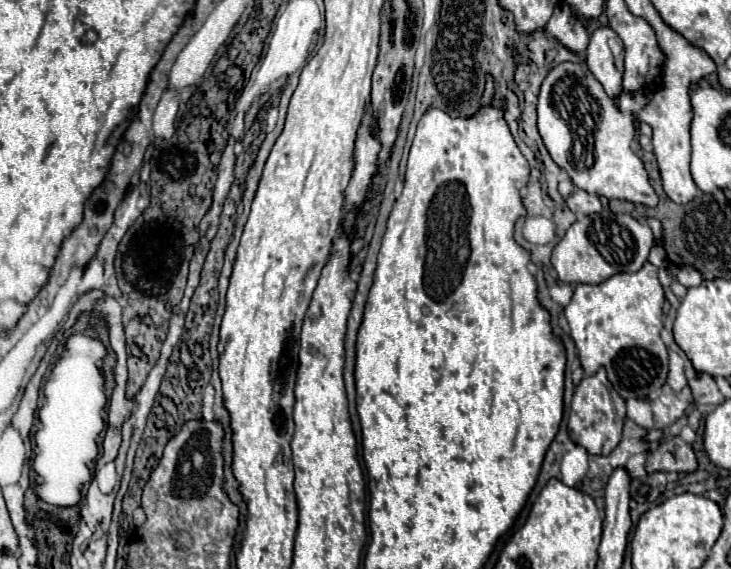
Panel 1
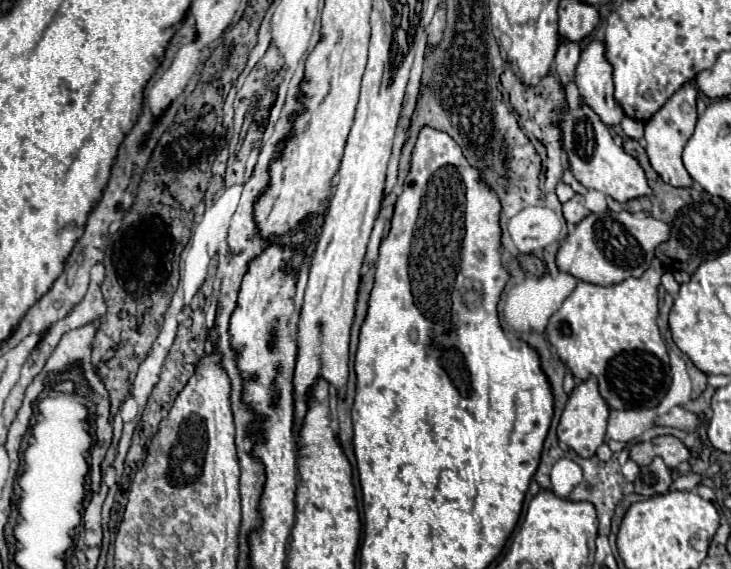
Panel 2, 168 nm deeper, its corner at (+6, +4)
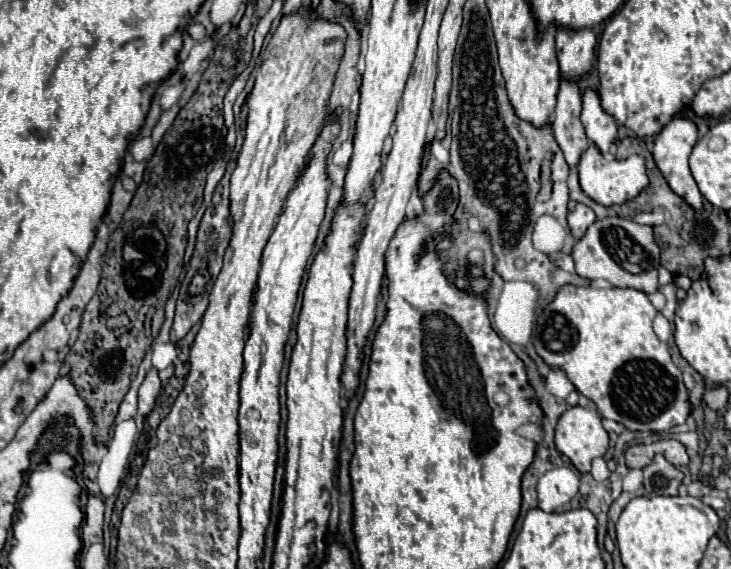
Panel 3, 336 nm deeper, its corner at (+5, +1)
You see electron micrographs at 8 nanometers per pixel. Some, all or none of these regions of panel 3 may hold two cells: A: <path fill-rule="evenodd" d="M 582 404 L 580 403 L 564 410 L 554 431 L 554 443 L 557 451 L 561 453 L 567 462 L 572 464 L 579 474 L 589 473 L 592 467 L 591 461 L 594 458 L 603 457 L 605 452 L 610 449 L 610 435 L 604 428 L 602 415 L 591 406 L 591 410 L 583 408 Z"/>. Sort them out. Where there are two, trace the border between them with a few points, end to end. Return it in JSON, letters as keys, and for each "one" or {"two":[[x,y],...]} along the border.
{"A":"one"}

